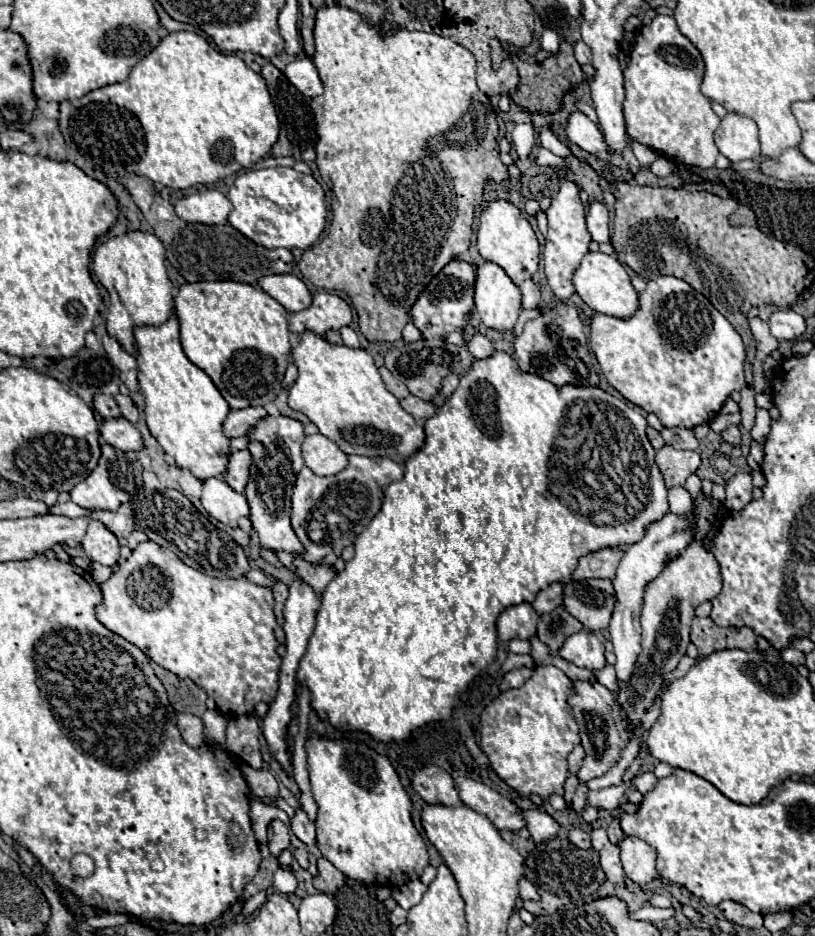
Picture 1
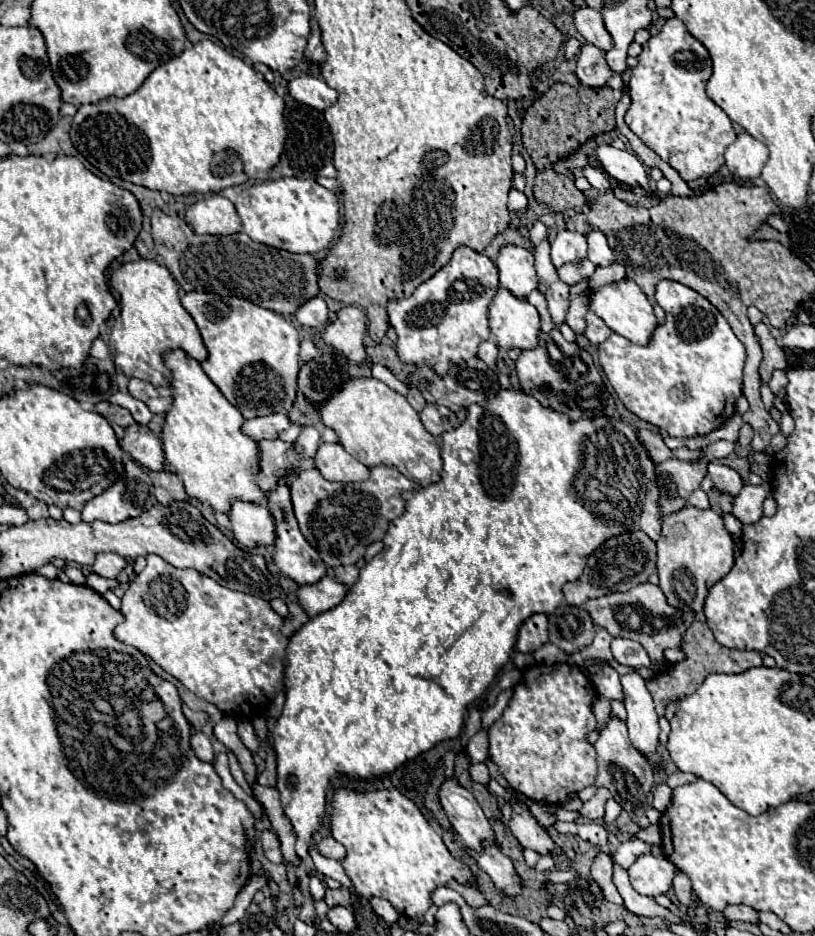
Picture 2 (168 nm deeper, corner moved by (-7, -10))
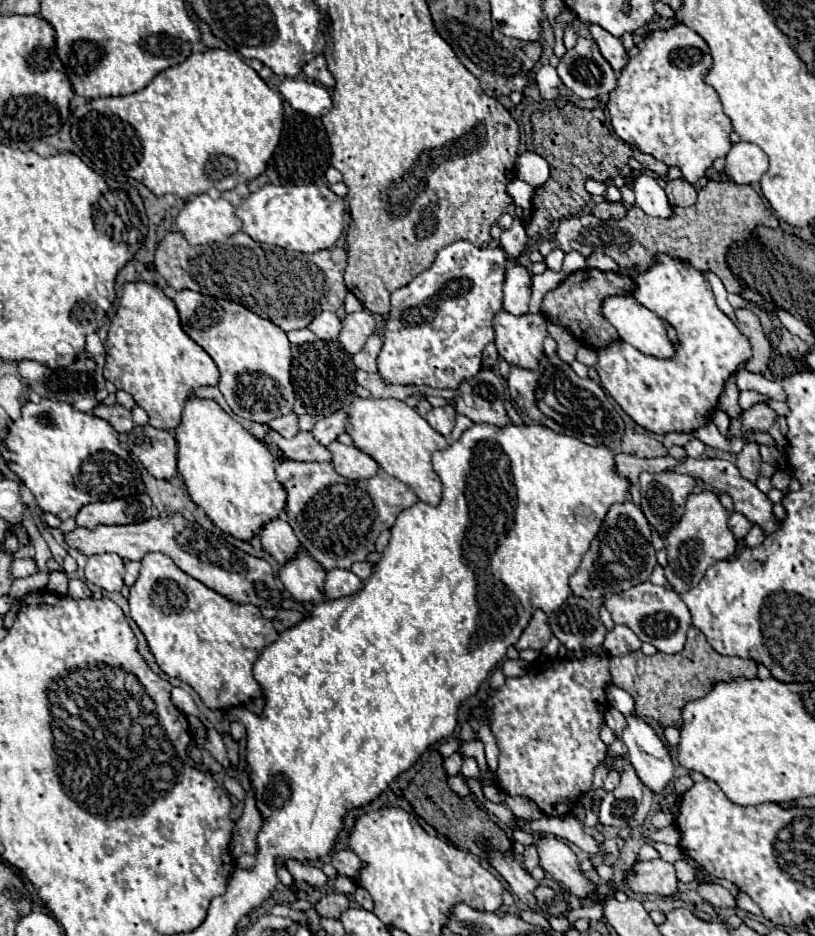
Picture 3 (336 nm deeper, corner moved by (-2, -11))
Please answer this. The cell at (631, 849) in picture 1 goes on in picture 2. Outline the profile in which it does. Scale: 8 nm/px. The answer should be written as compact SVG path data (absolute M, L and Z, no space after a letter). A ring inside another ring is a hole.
M651 852L641 854L629 868L629 880L633 888L643 896L665 894L671 888L677 868L665 856L653 856Z

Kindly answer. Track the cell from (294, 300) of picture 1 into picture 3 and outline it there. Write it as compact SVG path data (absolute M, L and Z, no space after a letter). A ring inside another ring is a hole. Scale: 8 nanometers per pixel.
M324 311L320 313L308 327L318 339L326 339L326 341L334 341L338 339L340 335L340 329L342 329L342 319L336 315L336 313L330 313L330 311Z

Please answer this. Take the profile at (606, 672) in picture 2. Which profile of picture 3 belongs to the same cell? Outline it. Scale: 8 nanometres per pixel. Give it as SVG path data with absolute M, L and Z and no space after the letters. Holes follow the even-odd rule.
M610 685L606 689L606 695L608 695L608 703L618 709L622 715L634 715L634 699L630 693L626 693L624 689L616 687L616 685Z

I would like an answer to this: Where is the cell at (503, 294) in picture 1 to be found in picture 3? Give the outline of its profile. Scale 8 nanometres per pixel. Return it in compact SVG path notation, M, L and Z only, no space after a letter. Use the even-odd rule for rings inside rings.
M500 311L494 319L496 331L496 349L502 359L506 359L514 367L536 369L540 359L544 357L544 337L546 319L542 315L512 315L508 311Z

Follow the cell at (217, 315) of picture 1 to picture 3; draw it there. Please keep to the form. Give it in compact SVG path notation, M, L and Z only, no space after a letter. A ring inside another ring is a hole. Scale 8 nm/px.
M190 289L176 293L172 301L178 309L184 333L192 341L196 341L218 365L218 389L222 391L226 403L236 415L252 419L256 423L268 423L292 411L296 401L290 381L292 345L280 327L276 327L268 319L254 315L234 301L214 299L210 295L202 295Z

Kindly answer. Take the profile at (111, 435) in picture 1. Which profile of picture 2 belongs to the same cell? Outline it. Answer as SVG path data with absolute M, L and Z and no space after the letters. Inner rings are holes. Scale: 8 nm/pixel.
M133 424L125 428L123 438L119 440L121 450L129 454L137 464L149 468L149 470L163 470L165 456L161 448L161 440L141 424Z

